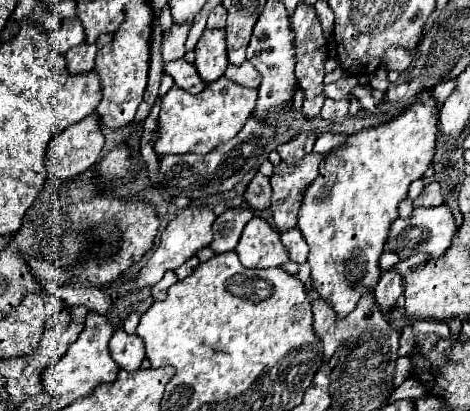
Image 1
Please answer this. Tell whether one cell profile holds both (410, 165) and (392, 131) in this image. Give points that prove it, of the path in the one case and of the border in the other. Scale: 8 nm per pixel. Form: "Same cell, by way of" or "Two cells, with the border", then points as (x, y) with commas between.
Same cell, by way of (399, 136)

